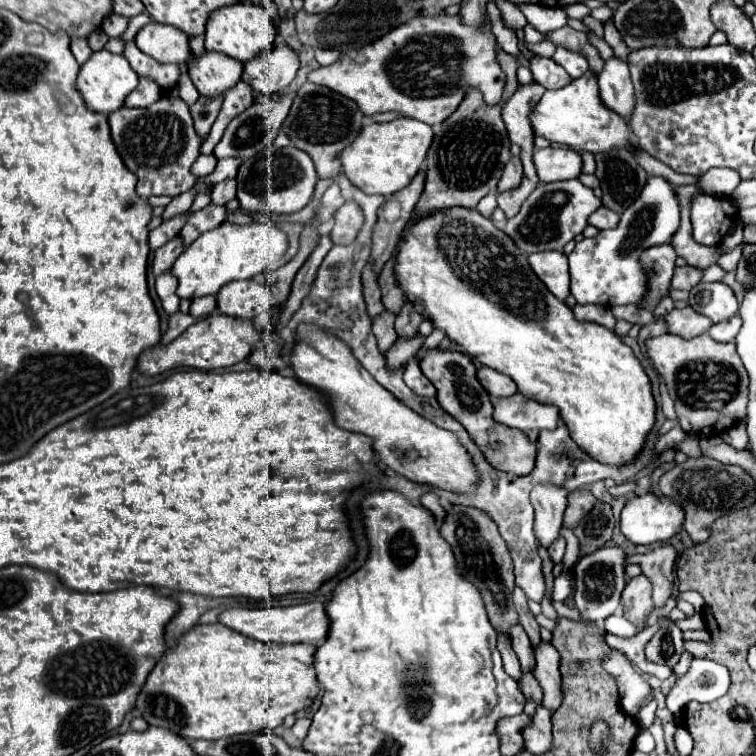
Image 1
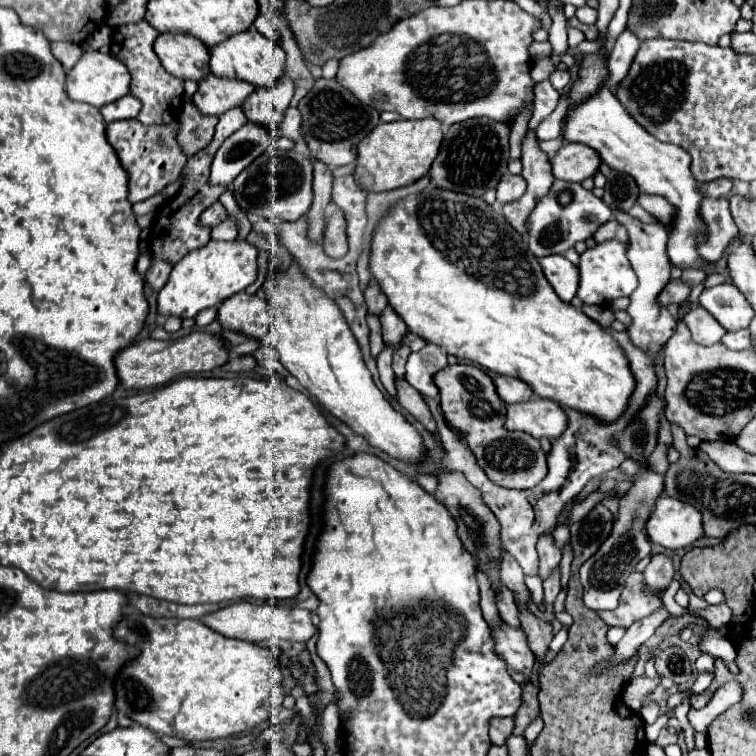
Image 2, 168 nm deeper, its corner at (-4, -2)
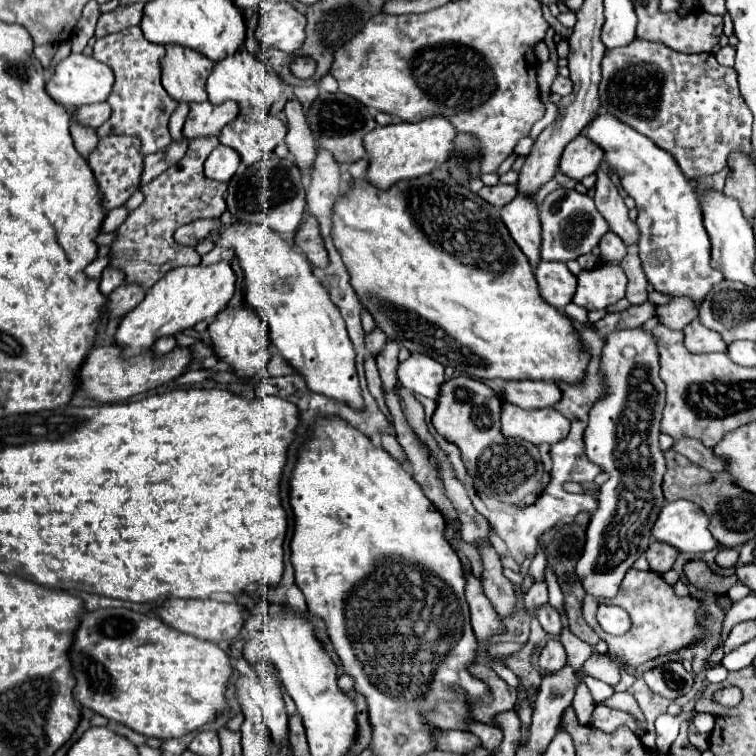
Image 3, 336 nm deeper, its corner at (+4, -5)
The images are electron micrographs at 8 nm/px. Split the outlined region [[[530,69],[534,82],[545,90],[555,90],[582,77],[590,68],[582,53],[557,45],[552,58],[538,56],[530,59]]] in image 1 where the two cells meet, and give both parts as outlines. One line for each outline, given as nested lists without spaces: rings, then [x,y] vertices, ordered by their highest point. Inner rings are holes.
[[[562,45],[556,46],[556,51],[552,58],[567,71],[567,74],[572,79],[582,77],[583,73],[590,69],[589,62],[587,62],[587,58],[582,53],[566,49]]]
[[[545,56],[532,58],[530,59],[530,69],[534,82],[539,83],[545,90],[560,89],[572,81],[567,71],[553,58]]]

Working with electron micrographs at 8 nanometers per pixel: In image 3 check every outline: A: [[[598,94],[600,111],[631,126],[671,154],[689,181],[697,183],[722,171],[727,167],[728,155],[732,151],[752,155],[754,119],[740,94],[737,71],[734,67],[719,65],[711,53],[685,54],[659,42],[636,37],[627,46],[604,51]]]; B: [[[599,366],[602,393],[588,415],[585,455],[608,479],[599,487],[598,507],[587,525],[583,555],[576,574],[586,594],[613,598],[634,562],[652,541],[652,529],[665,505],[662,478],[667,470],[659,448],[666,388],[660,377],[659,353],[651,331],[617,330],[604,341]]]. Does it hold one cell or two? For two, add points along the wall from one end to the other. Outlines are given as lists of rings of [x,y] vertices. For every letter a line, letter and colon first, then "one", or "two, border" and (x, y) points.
A: one
B: one

